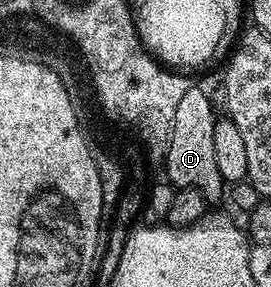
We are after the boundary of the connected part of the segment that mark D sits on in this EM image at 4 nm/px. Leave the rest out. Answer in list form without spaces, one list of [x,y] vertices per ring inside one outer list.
[[[190,85],[188,93],[181,98],[180,105],[176,108],[172,140],[168,144],[168,152],[164,159],[167,174],[165,177],[171,186],[199,190],[210,204],[214,204],[214,201],[224,194],[224,183],[220,176],[220,168],[216,168],[216,152],[212,145],[215,121],[216,108],[210,103],[207,91],[201,85]]]

